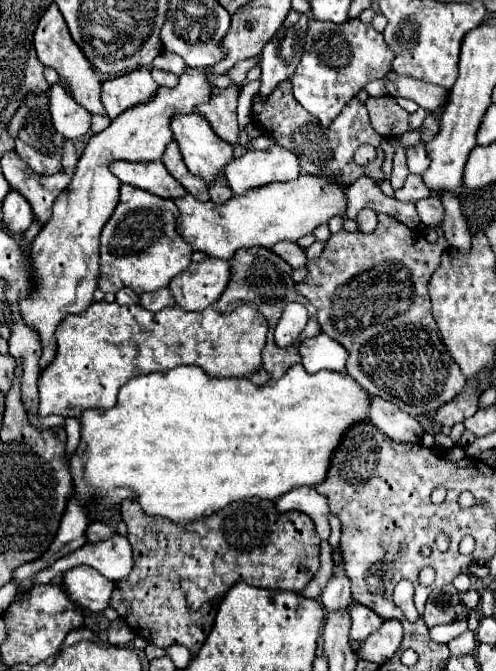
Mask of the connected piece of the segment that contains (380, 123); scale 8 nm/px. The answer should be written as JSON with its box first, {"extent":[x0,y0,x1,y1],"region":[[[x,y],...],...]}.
{"extent":[365,97,409,139],"region":[[[369,97],[365,105],[369,109],[371,125],[379,135],[395,139],[409,129],[409,113],[401,109],[393,97]]]}

